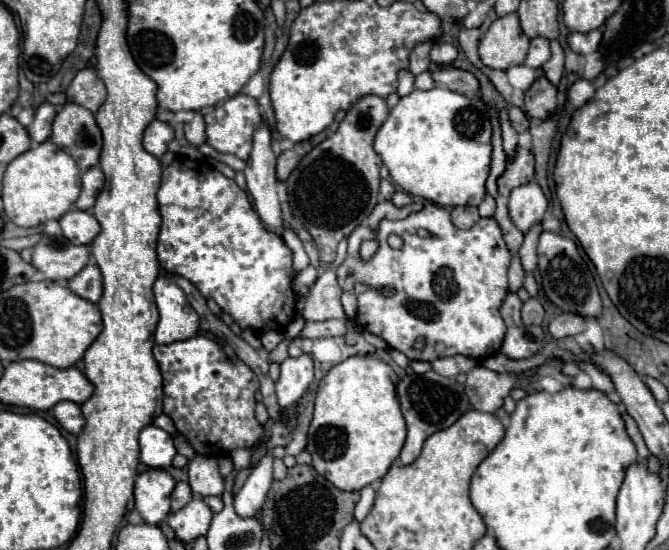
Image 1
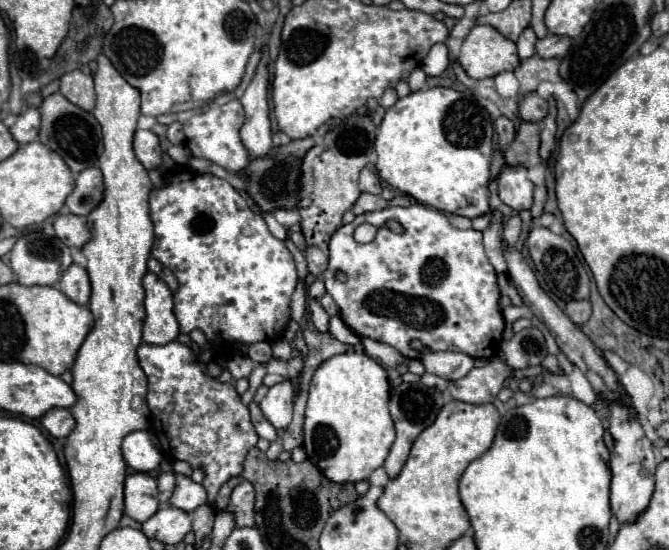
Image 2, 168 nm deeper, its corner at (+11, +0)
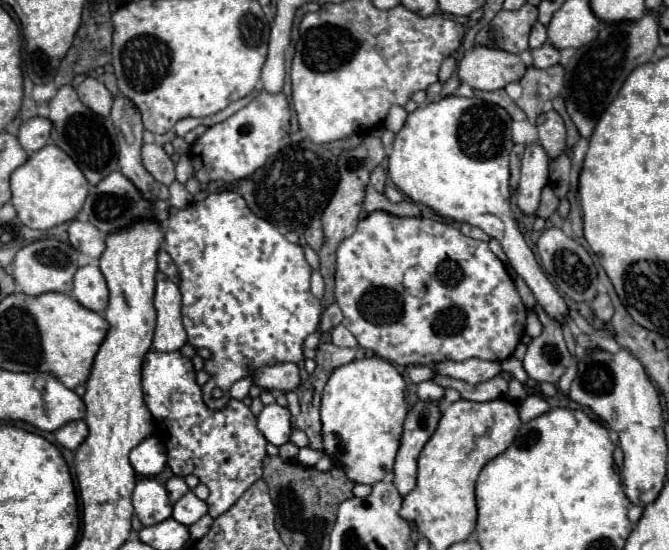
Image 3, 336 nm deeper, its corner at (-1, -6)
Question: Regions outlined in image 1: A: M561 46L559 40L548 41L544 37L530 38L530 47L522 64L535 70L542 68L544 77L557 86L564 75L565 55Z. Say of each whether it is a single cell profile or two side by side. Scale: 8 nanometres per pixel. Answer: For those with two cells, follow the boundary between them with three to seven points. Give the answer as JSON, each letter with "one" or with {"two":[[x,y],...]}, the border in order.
{"A":{"two":[[550,41],[551,54],[542,67]]}}

